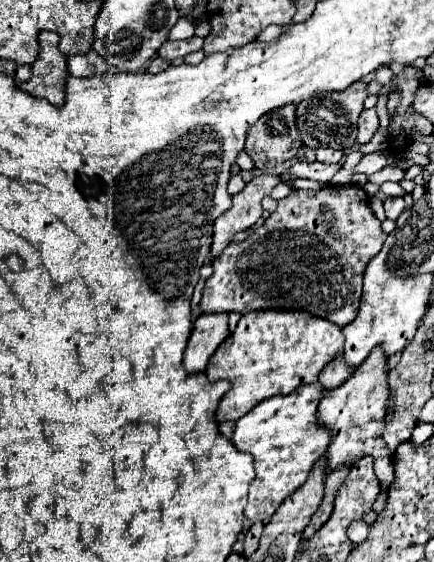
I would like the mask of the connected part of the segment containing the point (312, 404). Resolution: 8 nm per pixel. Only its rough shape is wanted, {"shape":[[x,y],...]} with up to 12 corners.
{"shape":[[323,387],[261,401],[231,441],[253,455],[247,519],[267,523],[331,433]]}

